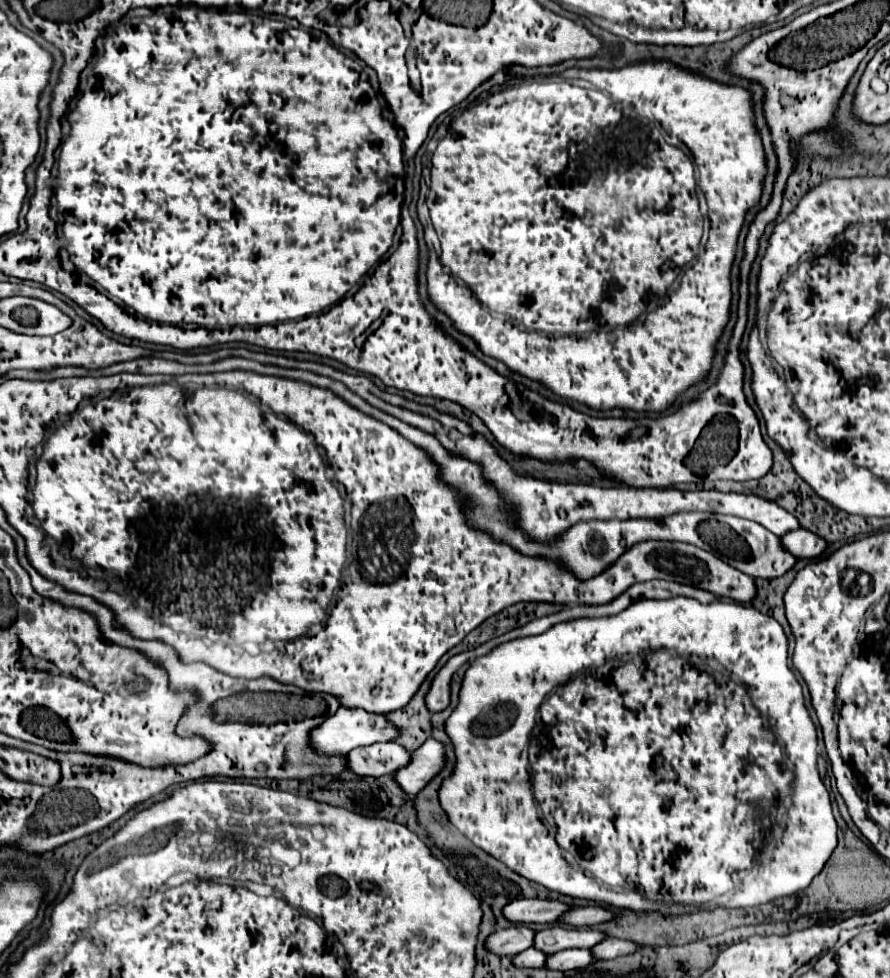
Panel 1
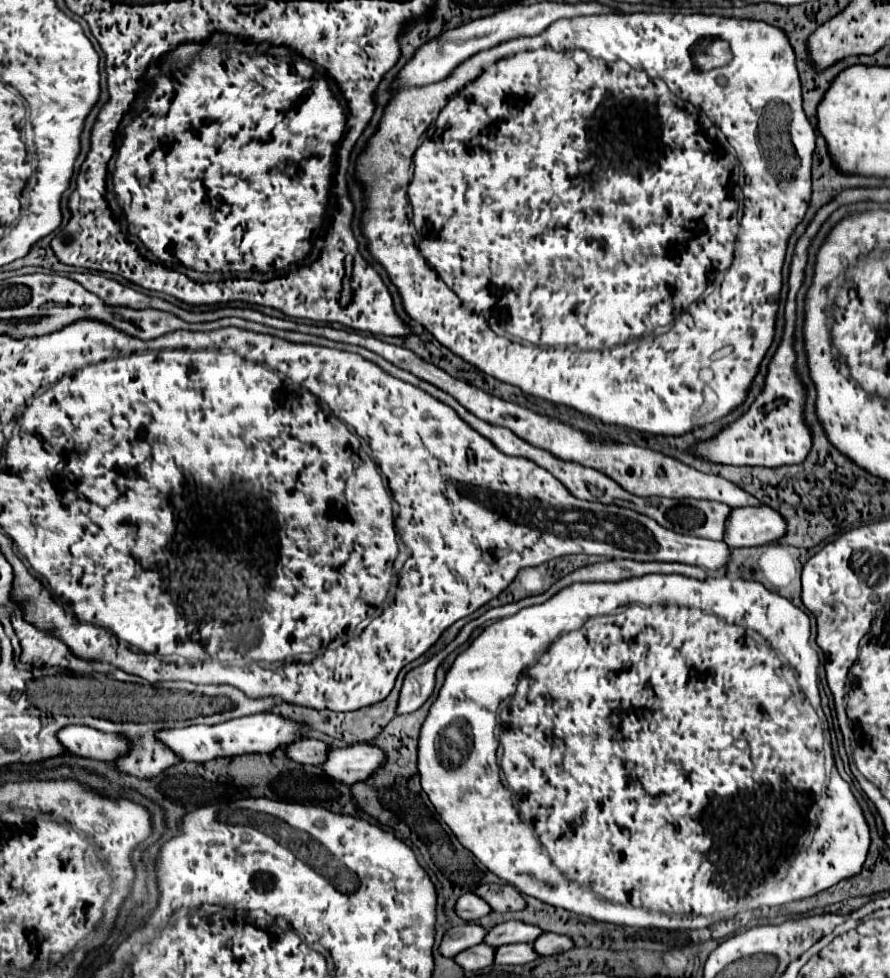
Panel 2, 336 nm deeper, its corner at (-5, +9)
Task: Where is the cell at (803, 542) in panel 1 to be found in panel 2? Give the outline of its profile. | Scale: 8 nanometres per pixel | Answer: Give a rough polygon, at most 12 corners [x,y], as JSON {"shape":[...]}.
{"shape":[[766,505],[732,509],[730,547],[776,543],[784,517]]}

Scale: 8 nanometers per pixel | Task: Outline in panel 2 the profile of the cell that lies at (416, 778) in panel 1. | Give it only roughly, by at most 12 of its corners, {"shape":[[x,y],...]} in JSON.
{"shape":[[376,745],[332,749],[322,769],[352,785],[366,781],[388,757]]}

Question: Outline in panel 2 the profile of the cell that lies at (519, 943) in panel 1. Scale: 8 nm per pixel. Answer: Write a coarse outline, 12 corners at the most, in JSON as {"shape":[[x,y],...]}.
{"shape":[[476,923],[452,927],[442,939],[440,953],[460,951],[484,943],[486,929]]}

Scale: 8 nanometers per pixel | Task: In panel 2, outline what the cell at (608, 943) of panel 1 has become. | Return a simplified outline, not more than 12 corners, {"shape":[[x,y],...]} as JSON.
{"shape":[[544,933],[534,941],[540,955],[556,955],[574,947],[570,937]]}

